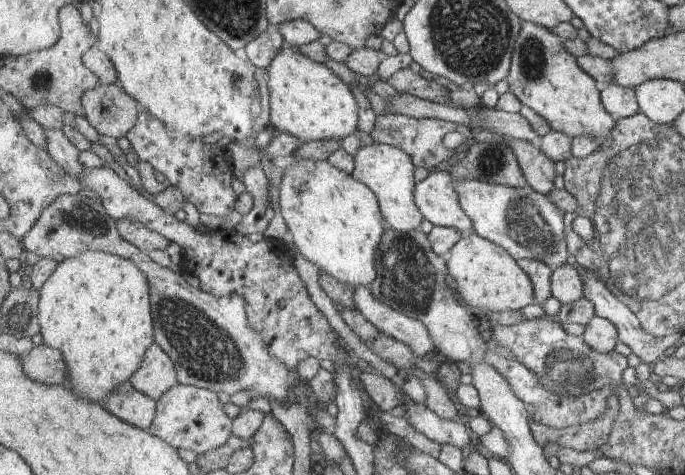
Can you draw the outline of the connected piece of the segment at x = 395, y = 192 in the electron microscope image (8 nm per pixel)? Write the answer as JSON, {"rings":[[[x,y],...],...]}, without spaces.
{"rings":[[[372,144],[360,148],[354,156],[354,160],[355,171],[353,176],[355,180],[367,184],[376,193],[387,224],[405,234],[419,230],[425,216],[416,204],[416,165],[413,163],[412,157],[397,146]]]}

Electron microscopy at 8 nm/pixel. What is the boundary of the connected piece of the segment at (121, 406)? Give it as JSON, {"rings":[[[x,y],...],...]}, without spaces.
{"rings":[[[125,382],[107,400],[108,412],[137,428],[151,429],[157,415],[157,401],[136,390],[132,383]]]}

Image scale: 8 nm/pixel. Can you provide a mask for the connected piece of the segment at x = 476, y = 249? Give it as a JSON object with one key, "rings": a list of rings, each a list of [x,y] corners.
{"rings":[[[472,233],[465,236],[450,251],[447,261],[451,281],[457,284],[458,298],[471,310],[474,315],[483,317],[483,312],[503,312],[505,310],[519,311],[525,306],[534,304],[536,293],[532,278],[518,264],[505,248],[492,241]]]}

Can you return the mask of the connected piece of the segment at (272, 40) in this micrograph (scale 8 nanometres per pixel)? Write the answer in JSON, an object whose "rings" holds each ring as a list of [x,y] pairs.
{"rings":[[[270,27],[267,32],[253,40],[251,44],[247,44],[245,52],[255,67],[267,71],[271,62],[275,60],[275,56],[281,52],[284,46],[283,34],[279,32],[278,28]]]}

